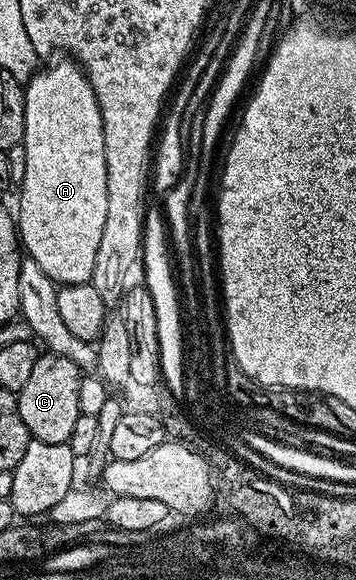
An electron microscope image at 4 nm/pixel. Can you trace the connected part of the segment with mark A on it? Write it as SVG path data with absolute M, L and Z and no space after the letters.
M73 61L65 62L54 63L51 67L46 68L43 66L37 73L31 75L30 82L25 84L26 128L21 143L26 147L27 167L20 178L22 192L18 195L18 211L16 207L16 230L25 254L32 261L36 261L36 265L40 265L40 269L44 269L44 273L48 273L48 277L52 277L54 282L59 285L88 283L93 280L96 249L100 249L100 237L104 233L104 225L108 217L108 177L106 176L106 158L104 157L104 129L102 128L102 118L96 101L96 93L86 79L86 75L82 72L82 68Z

